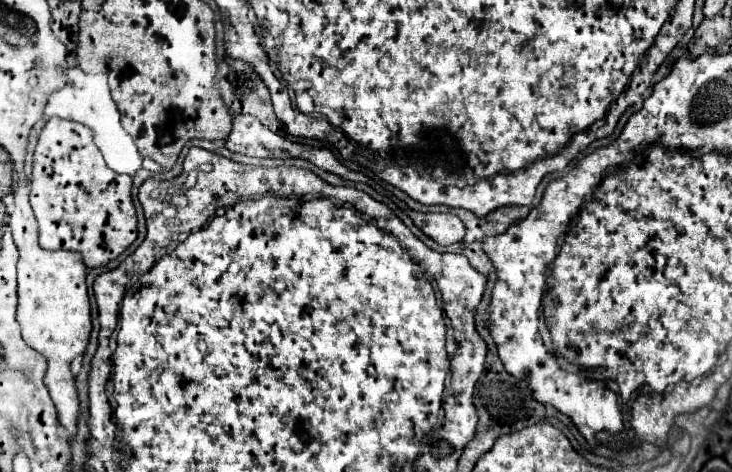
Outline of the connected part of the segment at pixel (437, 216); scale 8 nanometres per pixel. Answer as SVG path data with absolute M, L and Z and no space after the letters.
M405 207L405 211L409 213L411 221L433 241L437 241L439 245L453 245L459 243L465 235L465 225L463 221L453 215L453 213L419 213L419 211L409 211Z

